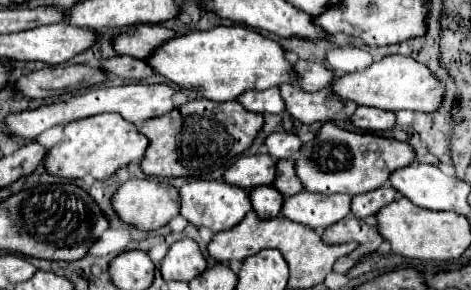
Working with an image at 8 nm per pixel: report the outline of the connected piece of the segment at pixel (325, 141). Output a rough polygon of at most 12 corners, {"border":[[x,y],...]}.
{"border":[[325,122],[295,154],[303,190],[365,194],[415,162],[407,142]]}

